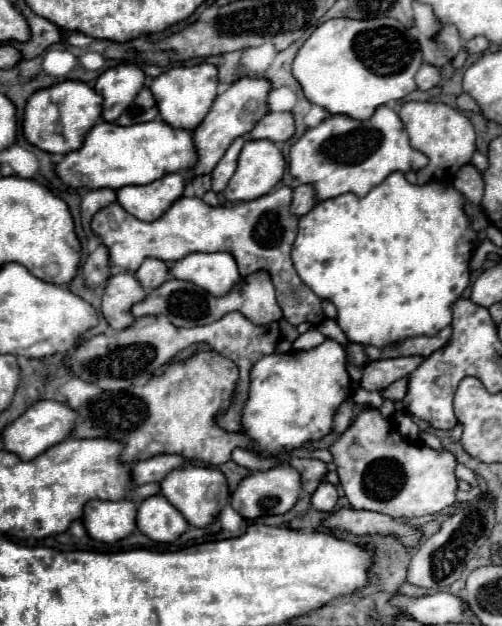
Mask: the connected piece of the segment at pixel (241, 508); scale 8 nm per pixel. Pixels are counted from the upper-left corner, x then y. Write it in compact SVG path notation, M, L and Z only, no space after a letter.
M277 466L265 472L253 472L249 474L239 488L233 494L231 506L247 520L259 518L259 516L269 516L269 514L285 514L289 512L295 502L299 500L301 494L301 474L297 474L295 468L291 466Z

